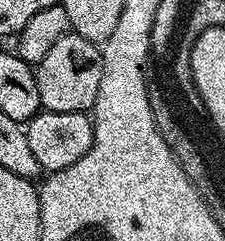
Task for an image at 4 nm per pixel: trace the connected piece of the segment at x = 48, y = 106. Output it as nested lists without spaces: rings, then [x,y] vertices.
[[[74,33],[61,37],[61,41],[57,41],[33,67],[37,93],[41,93],[42,110],[57,113],[90,112],[101,89],[102,68],[103,57],[97,44],[85,41],[85,37]]]

